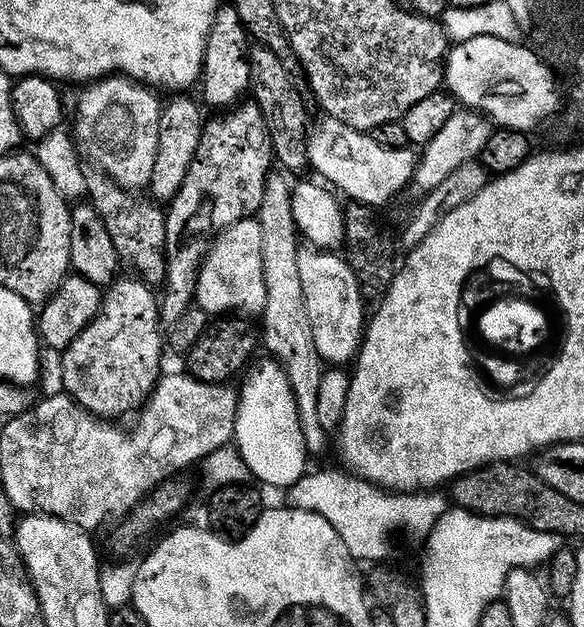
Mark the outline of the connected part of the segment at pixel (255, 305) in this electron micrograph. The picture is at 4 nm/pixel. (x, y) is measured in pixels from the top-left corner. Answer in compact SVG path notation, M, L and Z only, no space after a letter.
M255 218L243 219L227 227L212 240L200 272L196 275L195 306L209 311L212 317L239 313L259 316L266 305L266 282L263 277L262 229Z

